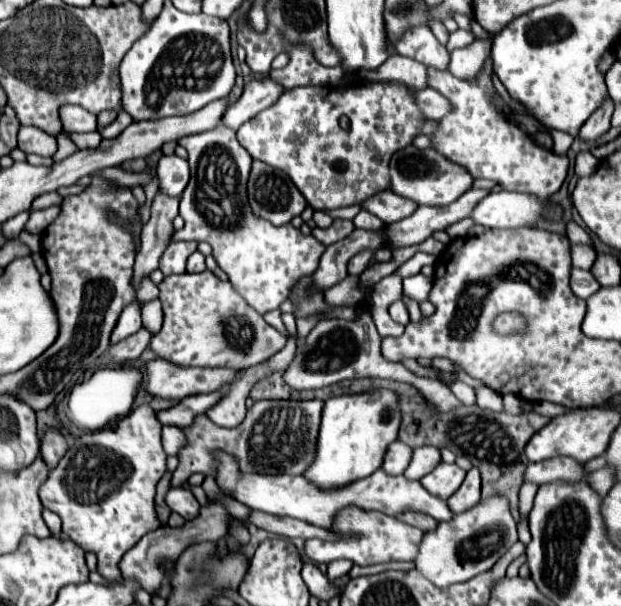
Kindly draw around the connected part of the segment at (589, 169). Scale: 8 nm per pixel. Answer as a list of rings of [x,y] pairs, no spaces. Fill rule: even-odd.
[[[579,153],[577,163],[575,163],[575,173],[577,177],[589,177],[591,173],[597,171],[599,161],[591,153]]]

